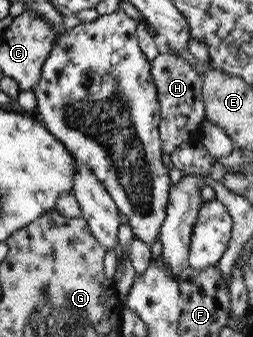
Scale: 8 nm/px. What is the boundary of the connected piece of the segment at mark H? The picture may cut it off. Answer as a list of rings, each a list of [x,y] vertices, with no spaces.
[[[157,53],[158,57],[150,62],[150,75],[155,85],[160,109],[158,135],[161,152],[170,154],[181,144],[196,142],[201,122],[205,120],[204,105],[201,97],[202,77],[197,75],[193,66],[173,53]]]

